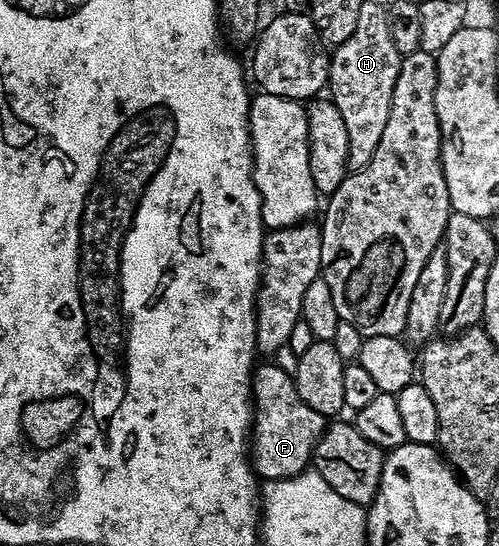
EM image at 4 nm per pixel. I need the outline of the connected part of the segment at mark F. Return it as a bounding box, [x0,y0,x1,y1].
[248,364,328,482]

